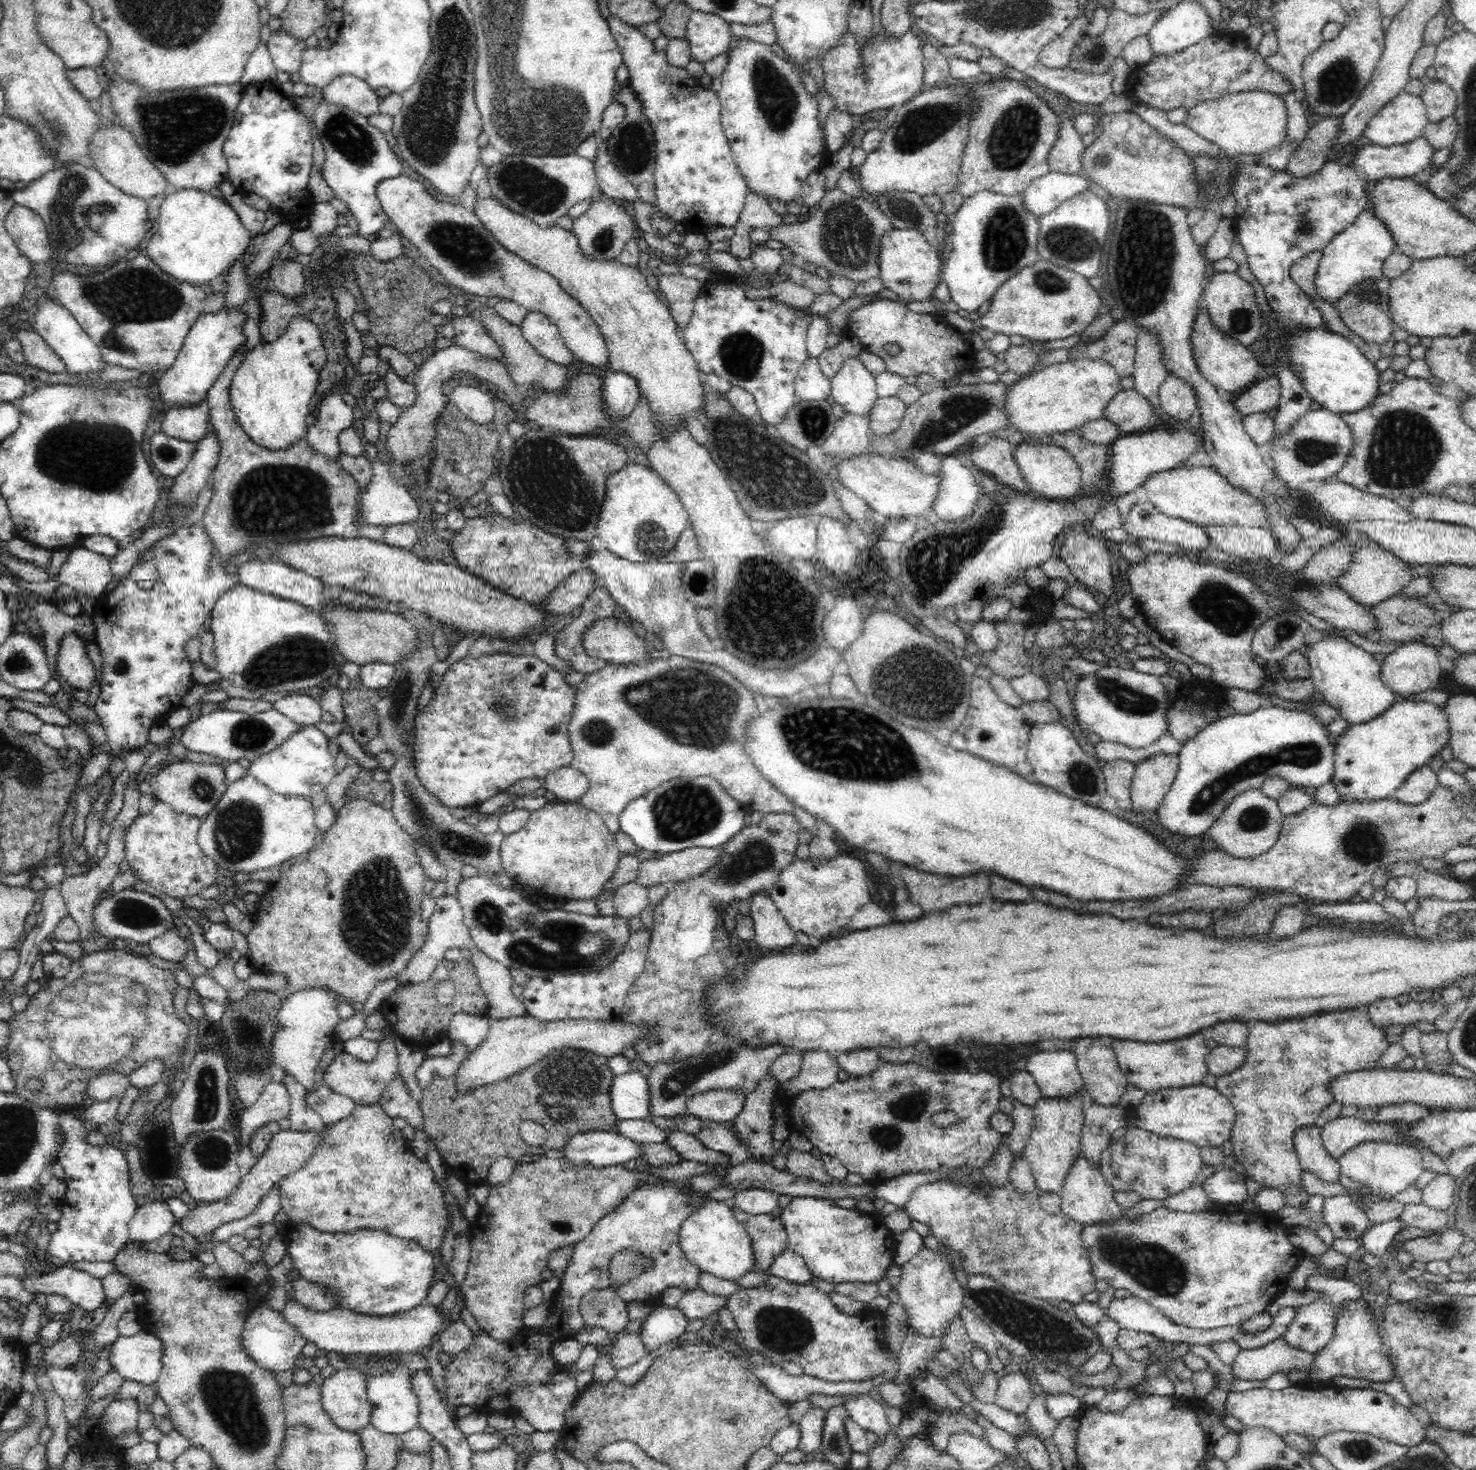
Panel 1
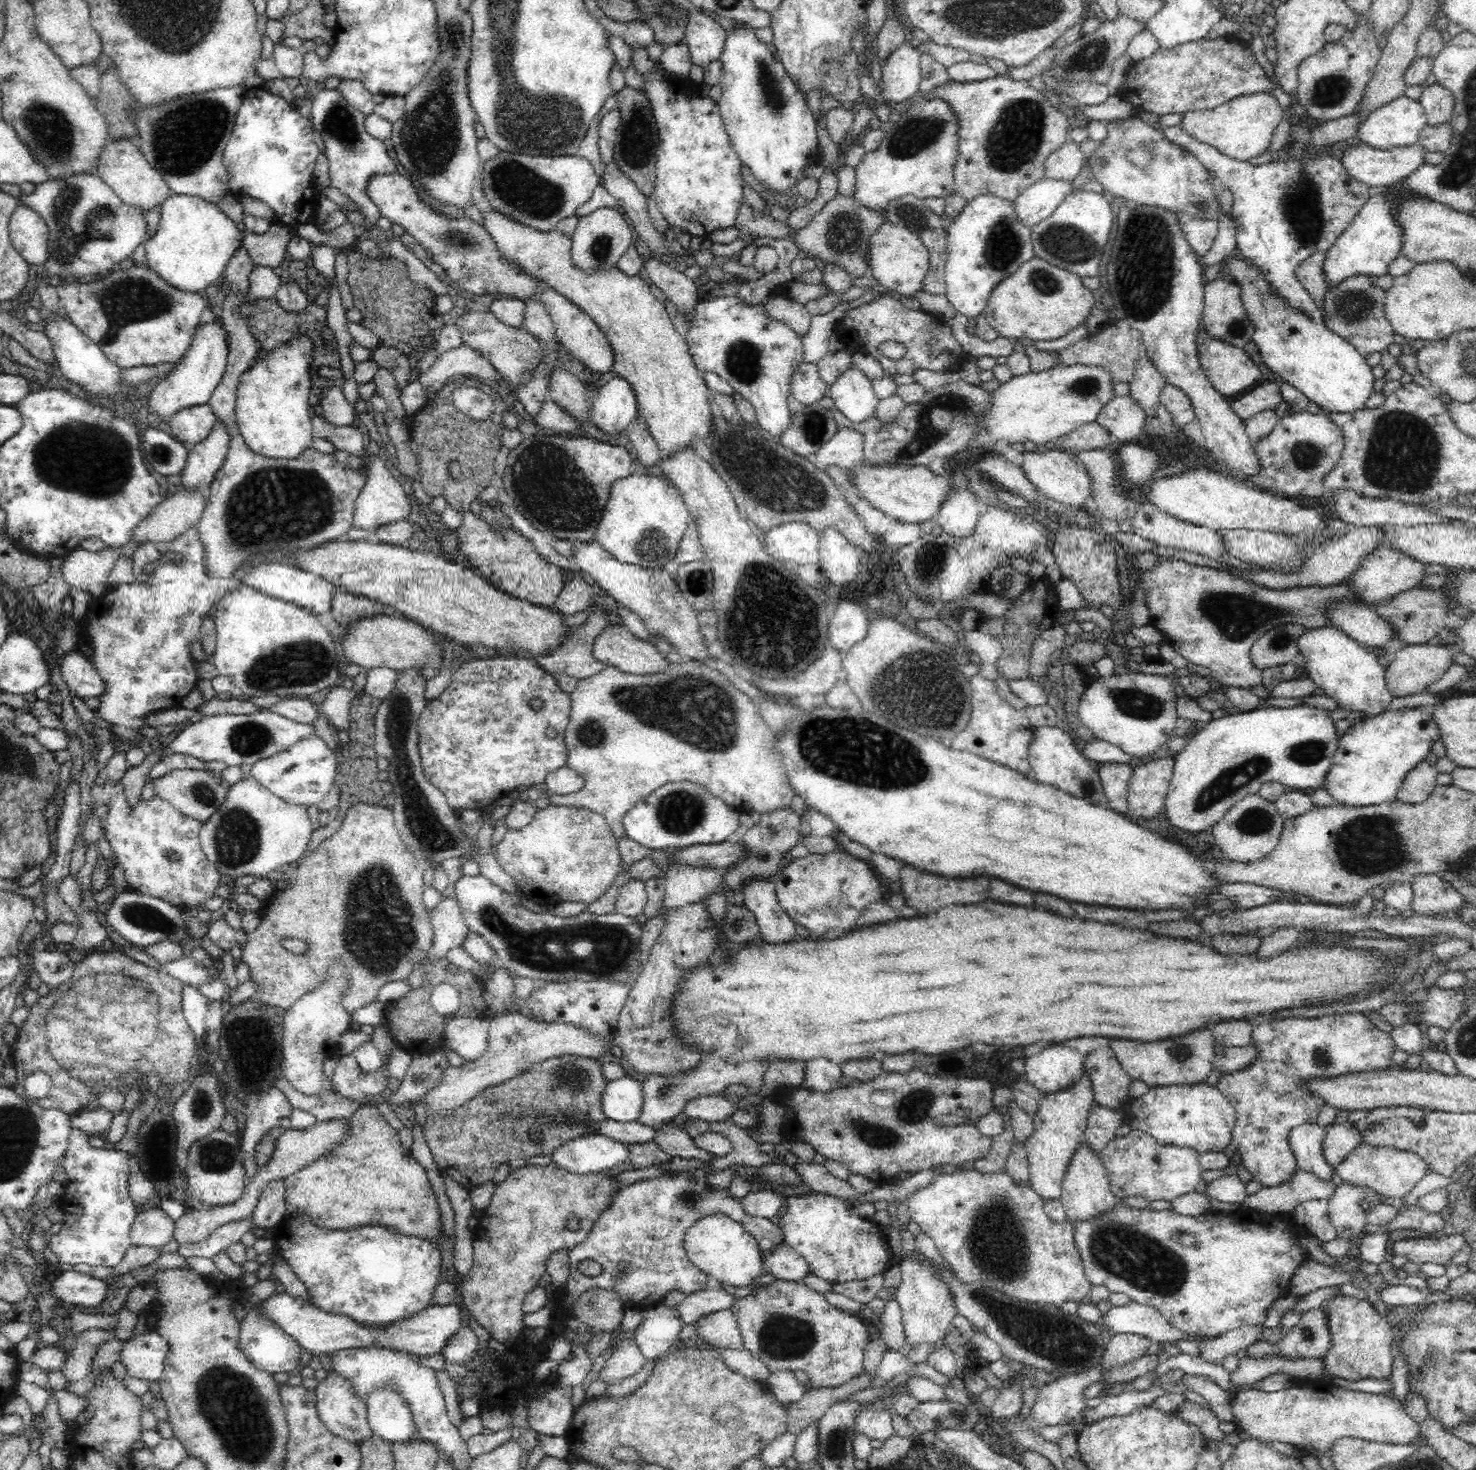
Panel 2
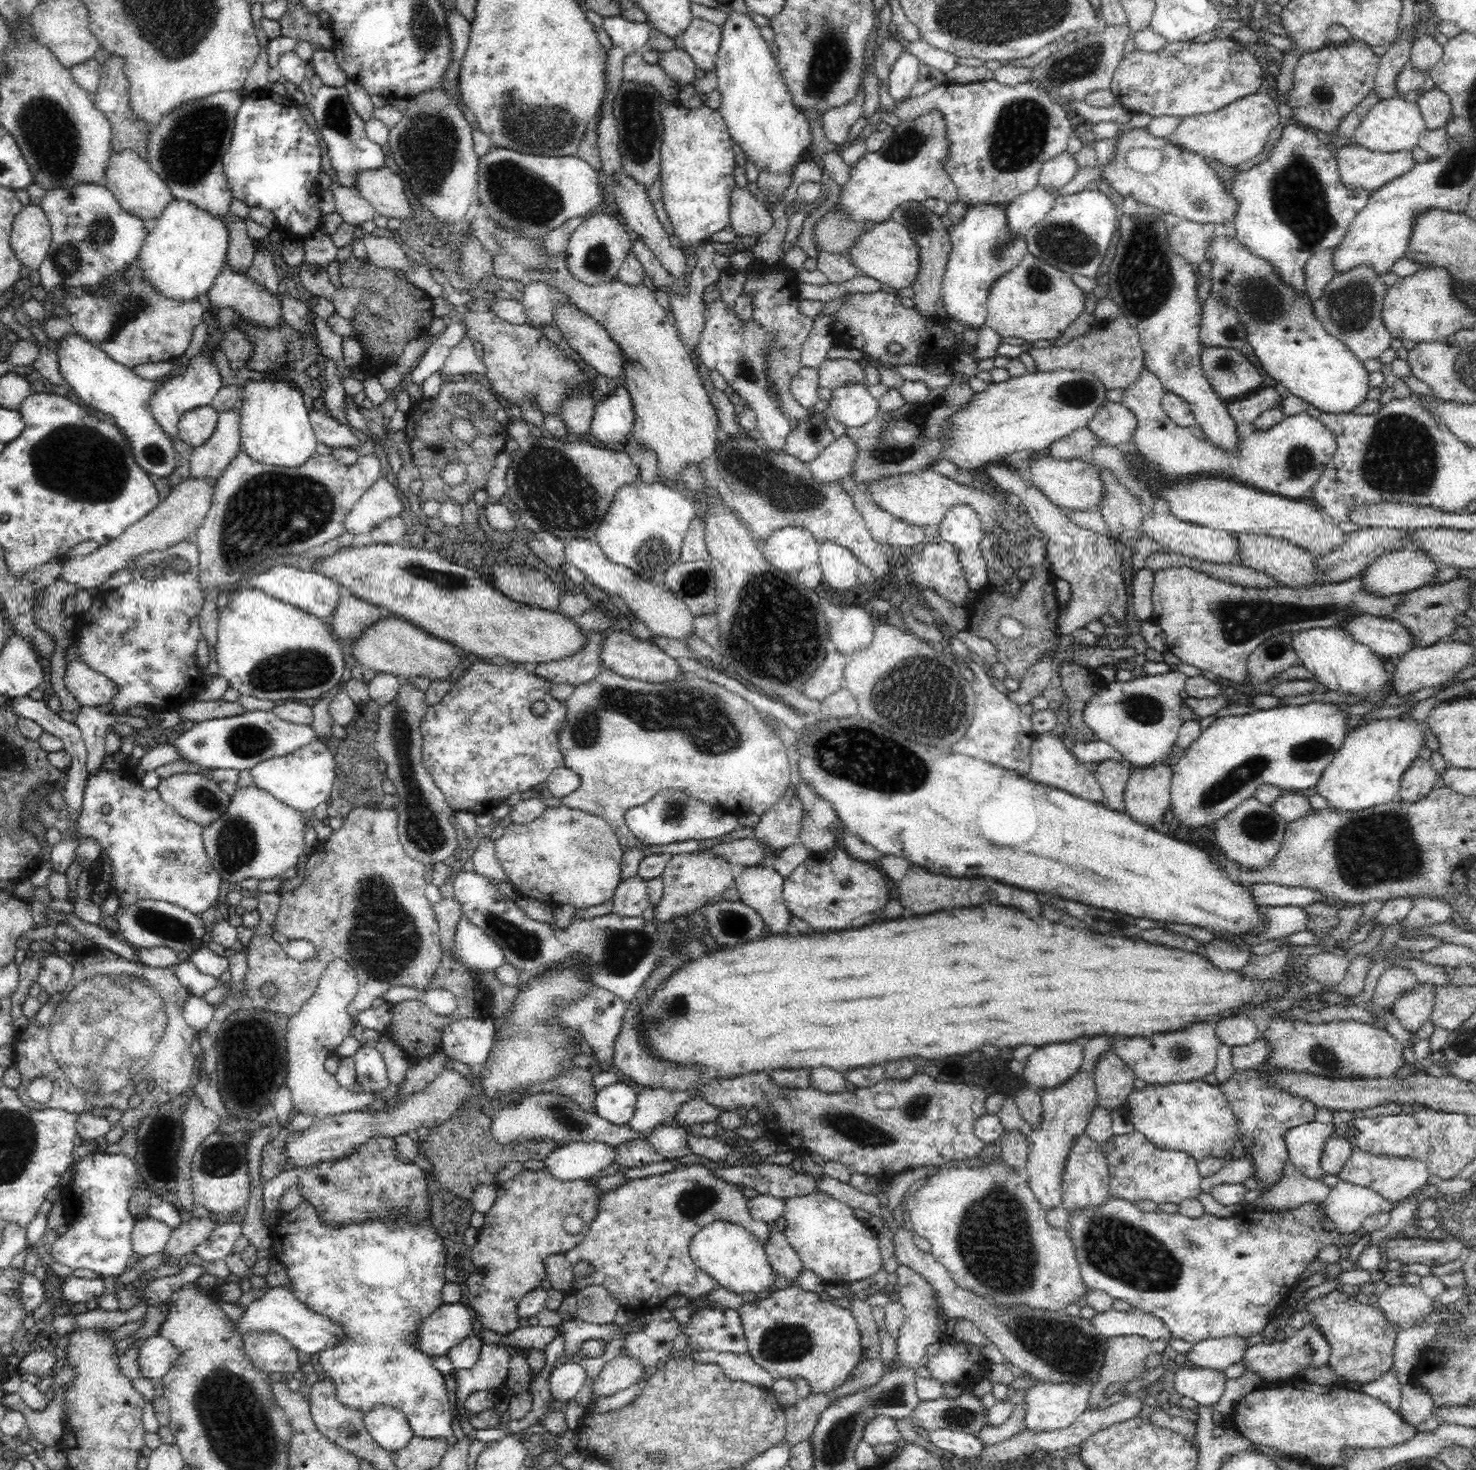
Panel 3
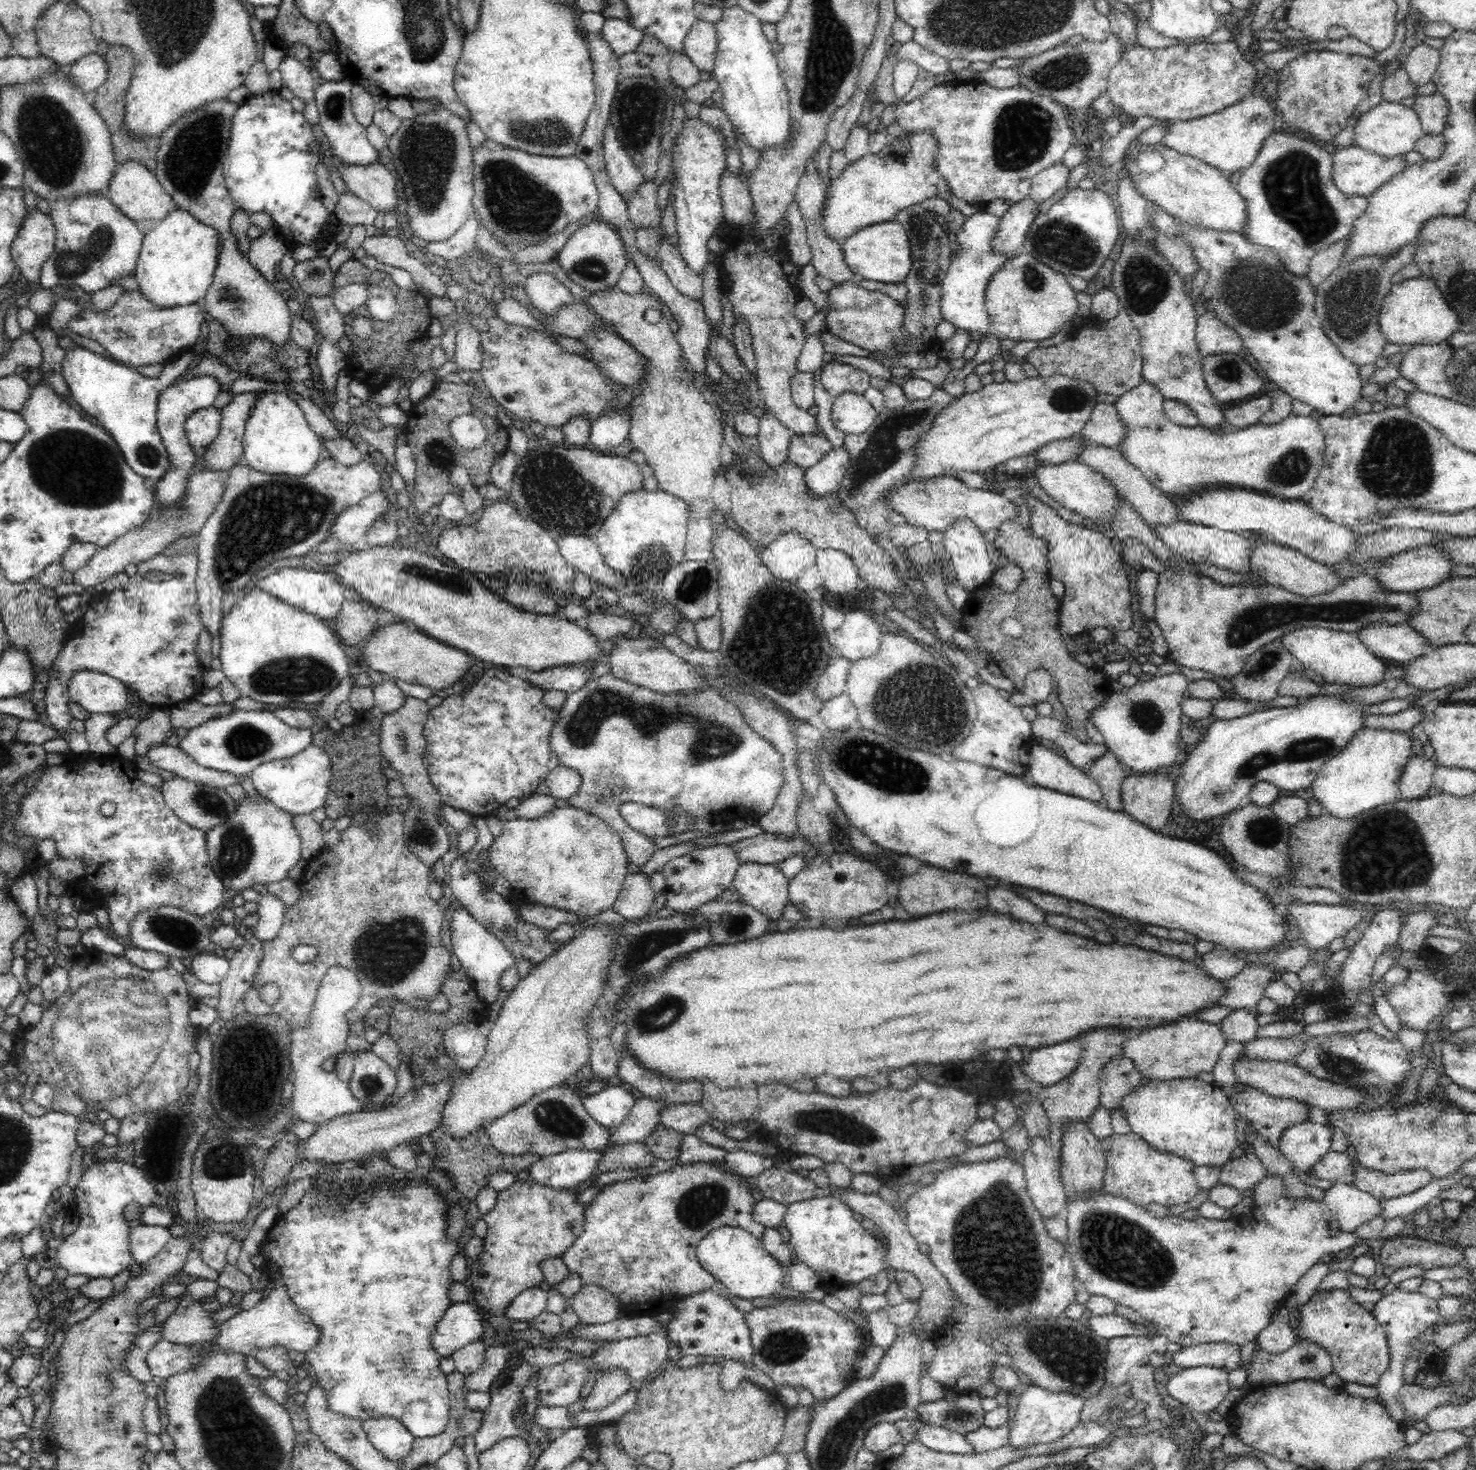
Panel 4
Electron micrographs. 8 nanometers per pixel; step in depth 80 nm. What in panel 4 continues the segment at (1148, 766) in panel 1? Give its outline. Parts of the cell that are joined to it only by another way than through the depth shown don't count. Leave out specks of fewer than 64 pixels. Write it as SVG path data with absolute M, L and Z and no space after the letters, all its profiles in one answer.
M1131 774L1120 790L1123 811L1152 830L1160 830L1170 822L1175 801L1174 783L1166 774Z

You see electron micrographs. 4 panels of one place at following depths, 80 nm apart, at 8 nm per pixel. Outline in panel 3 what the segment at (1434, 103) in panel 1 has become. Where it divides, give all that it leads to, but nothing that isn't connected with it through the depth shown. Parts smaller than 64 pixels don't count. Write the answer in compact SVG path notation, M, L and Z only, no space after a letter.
M1434 88L1420 91L1417 108L1422 114L1424 126L1428 130L1444 129L1451 116L1451 101L1446 93Z

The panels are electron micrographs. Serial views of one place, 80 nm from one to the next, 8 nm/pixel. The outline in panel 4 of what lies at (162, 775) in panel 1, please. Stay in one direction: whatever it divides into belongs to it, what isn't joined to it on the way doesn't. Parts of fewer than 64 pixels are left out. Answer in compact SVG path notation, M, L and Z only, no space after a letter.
M173 777L166 779L160 788L167 808L170 808L180 821L200 829L207 833L213 828L224 824L238 810L238 804L226 793L226 789L212 788L212 786L201 785L186 781L186 779Z

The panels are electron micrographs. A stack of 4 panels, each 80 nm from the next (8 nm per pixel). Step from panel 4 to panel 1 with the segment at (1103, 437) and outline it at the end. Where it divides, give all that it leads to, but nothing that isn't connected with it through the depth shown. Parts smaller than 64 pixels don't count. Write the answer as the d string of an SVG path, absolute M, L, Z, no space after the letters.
M1134 389L1117 392L1100 418L1116 425L1120 436L1144 433L1156 423L1152 405Z

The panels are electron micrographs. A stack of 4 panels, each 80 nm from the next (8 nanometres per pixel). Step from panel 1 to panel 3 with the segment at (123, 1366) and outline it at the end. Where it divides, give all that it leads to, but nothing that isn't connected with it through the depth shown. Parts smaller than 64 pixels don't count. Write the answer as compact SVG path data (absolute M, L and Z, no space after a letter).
M157 1335L145 1340L137 1360L141 1374L152 1380L163 1378L180 1357L178 1348L162 1335Z

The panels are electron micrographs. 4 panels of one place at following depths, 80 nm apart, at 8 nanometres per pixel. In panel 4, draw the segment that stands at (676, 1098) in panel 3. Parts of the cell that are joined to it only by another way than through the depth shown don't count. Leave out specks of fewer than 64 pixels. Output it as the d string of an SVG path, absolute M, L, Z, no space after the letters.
M646 1097L638 1099L620 1126L609 1130L609 1146L604 1152L612 1150L616 1146L646 1140L660 1125L658 1112L667 1105L664 1101L656 1101Z

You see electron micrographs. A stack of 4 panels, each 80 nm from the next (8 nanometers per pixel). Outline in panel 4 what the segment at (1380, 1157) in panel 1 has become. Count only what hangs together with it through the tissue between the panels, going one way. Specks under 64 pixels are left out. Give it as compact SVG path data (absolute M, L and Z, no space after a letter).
M1360 1164L1353 1175L1356 1178L1355 1187L1380 1202L1412 1194L1428 1185L1433 1178L1431 1173L1424 1169L1398 1171L1388 1175L1374 1169L1366 1169Z

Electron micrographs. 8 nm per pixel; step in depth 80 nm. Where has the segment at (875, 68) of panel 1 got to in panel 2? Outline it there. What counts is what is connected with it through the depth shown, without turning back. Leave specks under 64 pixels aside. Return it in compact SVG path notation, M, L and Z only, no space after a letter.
M908 39L886 60L882 97L887 103L893 106L916 94L921 83L920 58L915 43Z

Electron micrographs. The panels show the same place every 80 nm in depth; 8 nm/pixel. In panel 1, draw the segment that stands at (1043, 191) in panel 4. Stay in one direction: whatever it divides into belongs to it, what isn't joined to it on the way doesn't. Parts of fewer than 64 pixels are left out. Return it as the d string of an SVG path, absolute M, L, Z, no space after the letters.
M1061 122L1058 138L1047 158L1049 172L1082 176L1081 162L1085 148L1080 135L1074 132L1073 122Z

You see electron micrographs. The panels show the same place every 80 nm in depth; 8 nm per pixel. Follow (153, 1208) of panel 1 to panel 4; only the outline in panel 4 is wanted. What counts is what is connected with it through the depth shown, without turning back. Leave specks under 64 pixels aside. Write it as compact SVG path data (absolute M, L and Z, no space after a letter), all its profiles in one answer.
M139 1225L133 1228L128 1236L133 1263L145 1265L150 1262L170 1239L167 1227Z

